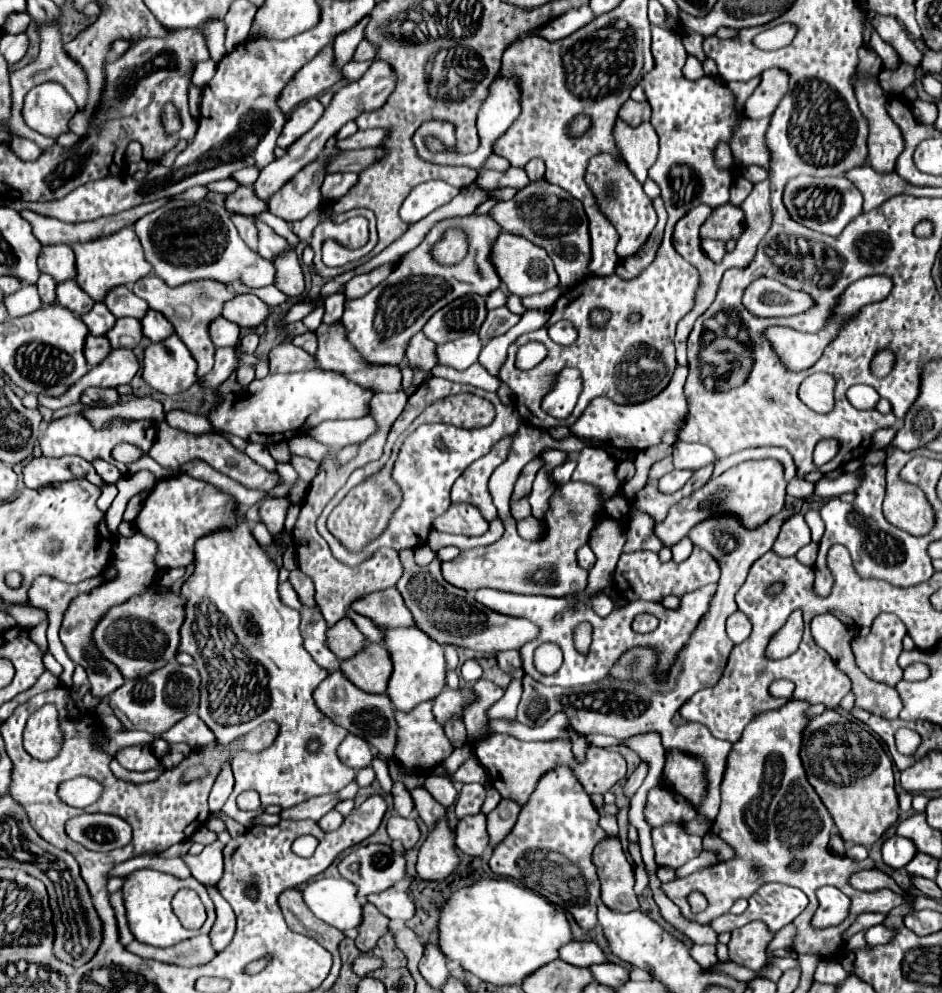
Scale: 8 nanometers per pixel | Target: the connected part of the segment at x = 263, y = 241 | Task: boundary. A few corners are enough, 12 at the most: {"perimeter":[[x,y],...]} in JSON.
{"perimeter":[[255,220],[259,236],[257,252],[271,260],[293,248],[285,238]]}

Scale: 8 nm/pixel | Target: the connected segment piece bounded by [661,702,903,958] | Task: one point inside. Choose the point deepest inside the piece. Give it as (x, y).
(770, 815)

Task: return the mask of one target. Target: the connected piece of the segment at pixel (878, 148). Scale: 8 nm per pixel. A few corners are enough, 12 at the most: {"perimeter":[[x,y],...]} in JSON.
{"perimeter":[[877,78],[855,86],[869,124],[869,164],[893,172],[903,138]]}

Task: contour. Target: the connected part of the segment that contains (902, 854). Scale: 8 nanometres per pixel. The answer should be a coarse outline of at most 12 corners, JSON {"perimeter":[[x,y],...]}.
{"perimeter":[[891,836],[883,844],[883,862],[905,868],[915,854],[913,842]]}

